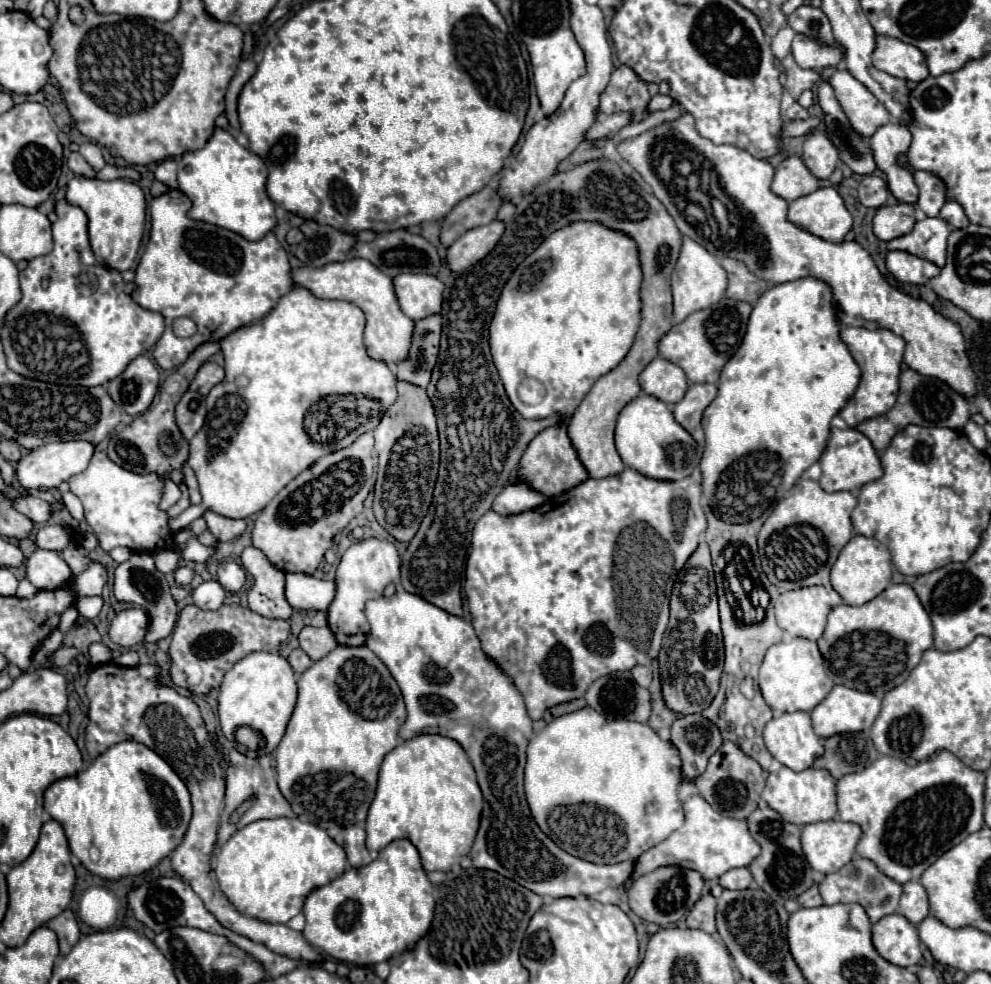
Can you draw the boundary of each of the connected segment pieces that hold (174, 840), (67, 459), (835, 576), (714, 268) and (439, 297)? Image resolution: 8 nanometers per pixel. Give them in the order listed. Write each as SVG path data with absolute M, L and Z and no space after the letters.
M121 741L79 775L55 781L44 793L44 809L63 825L71 853L103 879L153 869L181 843L191 819L185 783L155 751L137 741Z
M59 441L59 443L47 443L43 447L37 447L23 455L23 459L17 463L17 479L23 489L55 489L61 481L67 481L69 477L85 471L89 467L89 461L95 453L95 445L89 441Z
M855 535L839 553L833 569L831 569L831 585L843 597L847 605L863 605L883 593L891 583L891 553L887 545L879 543L877 539L869 539L863 535Z
M683 237L683 247L679 261L675 265L675 271L671 275L671 287L673 287L673 321L681 323L687 315L711 307L711 303L717 303L723 299L725 289L727 289L727 271L723 271L719 259L711 255L705 247L701 247L697 241Z
M397 275L393 285L401 311L413 321L441 313L445 285L435 275Z

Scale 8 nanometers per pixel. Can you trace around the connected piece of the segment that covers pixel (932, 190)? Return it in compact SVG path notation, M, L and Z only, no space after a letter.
M915 171L913 173L915 183L919 187L919 199L917 199L917 207L923 209L925 213L939 213L941 205L945 203L945 183L929 173L929 171Z

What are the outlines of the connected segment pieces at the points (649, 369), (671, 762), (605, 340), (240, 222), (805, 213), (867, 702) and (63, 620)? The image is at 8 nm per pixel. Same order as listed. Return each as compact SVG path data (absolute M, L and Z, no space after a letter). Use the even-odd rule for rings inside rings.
M655 357L641 371L639 385L647 395L653 395L667 405L679 403L679 399L683 399L683 395L689 387L685 371L679 365L663 359L663 357Z
M591 707L553 719L527 747L525 793L529 795L527 803L535 823L563 851L589 863L611 865L629 859L635 861L681 827L685 819L679 799L681 783L681 757L671 741L663 741L647 723L607 719Z
M575 221L565 225L563 229L551 233L511 275L511 279L507 281L507 285L501 291L493 321L491 321L491 355L493 355L493 363L499 371L499 377L505 385L507 397L511 399L513 407L525 417L525 419L545 419L553 413L561 413L563 417L569 417L577 405L581 403L581 399L587 395L587 391L593 387L595 379L599 379L601 375L605 375L607 371L615 369L619 365L619 361L627 355L627 351L633 345L633 339L637 335L639 329L639 321L641 321L641 283L643 283L643 271L641 271L641 263L639 263L639 251L637 251L637 243L631 239L631 235L611 229L599 221ZM525 377L533 377L537 381L541 381L547 389L545 399L539 405L525 405L519 395L517 395L517 387Z
M215 129L203 149L183 153L179 161L179 189L191 199L191 219L225 227L243 235L245 239L261 239L275 223L275 205L267 197L267 167L259 155L241 147L227 131Z
M821 187L789 203L789 219L827 241L839 243L851 229L851 213L835 187Z
M835 685L833 691L811 711L811 717L815 733L825 739L837 733L869 731L879 709L881 701L875 695Z
M70 606L67 608L60 617L60 622L58 625L58 629L61 629L63 633L67 633L71 627L73 627L73 623L75 623L75 617L78 617L79 613L75 606Z

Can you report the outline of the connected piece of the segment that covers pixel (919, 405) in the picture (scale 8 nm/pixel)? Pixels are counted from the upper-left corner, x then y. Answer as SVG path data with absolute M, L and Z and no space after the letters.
M907 369L901 373L899 399L893 405L893 409L881 417L859 423L857 429L863 431L863 435L867 435L871 439L871 443L877 451L885 451L889 447L891 439L895 437L895 433L899 433L903 427L907 427L911 423L923 425L923 427L949 427L949 429L961 431L967 421L969 421L969 401L965 397L955 393L949 385L945 385L939 379L923 377L923 375Z

